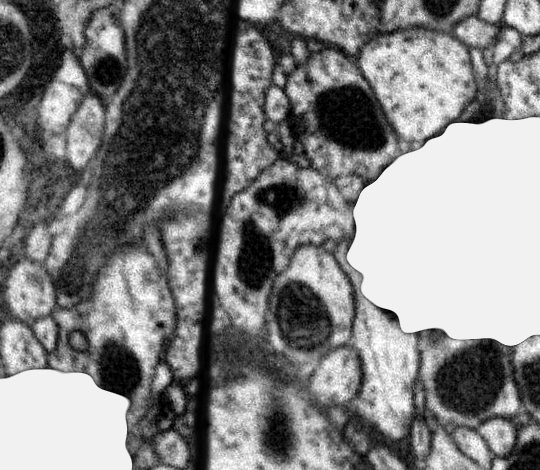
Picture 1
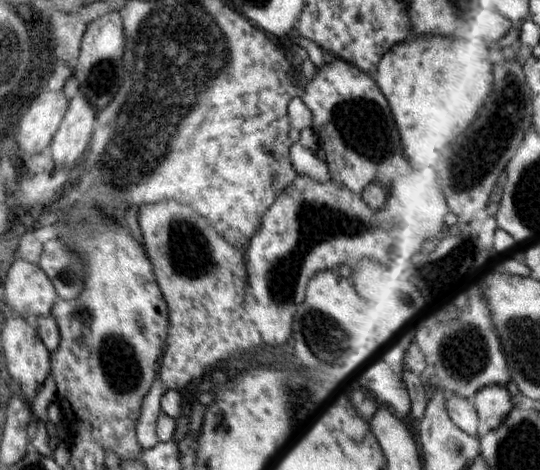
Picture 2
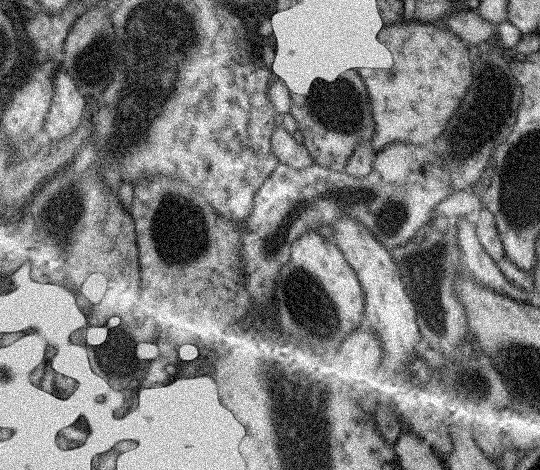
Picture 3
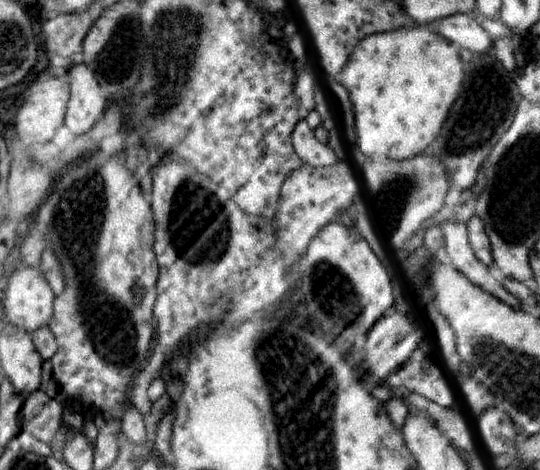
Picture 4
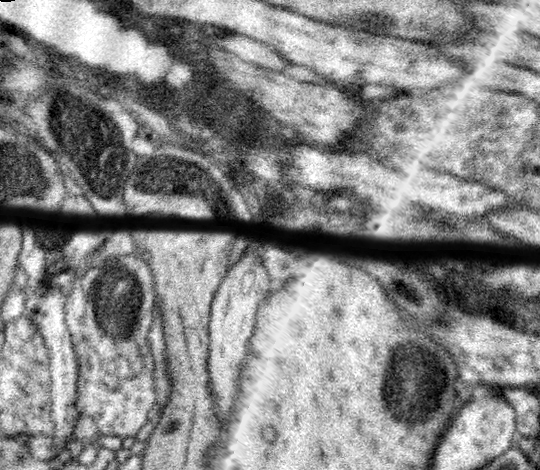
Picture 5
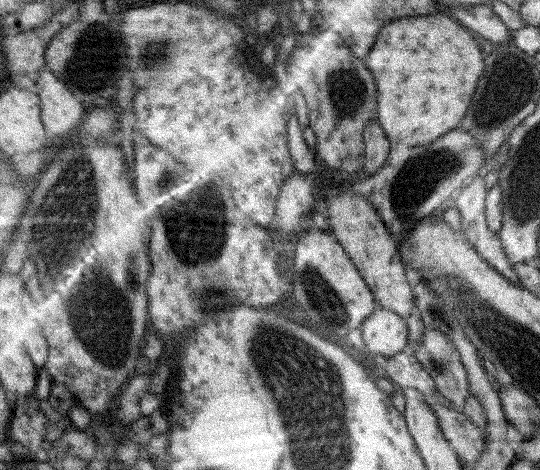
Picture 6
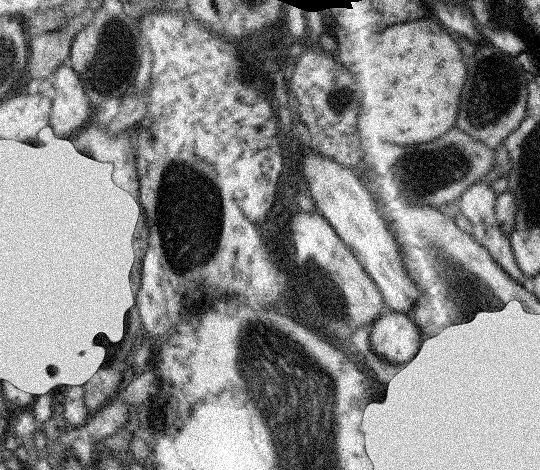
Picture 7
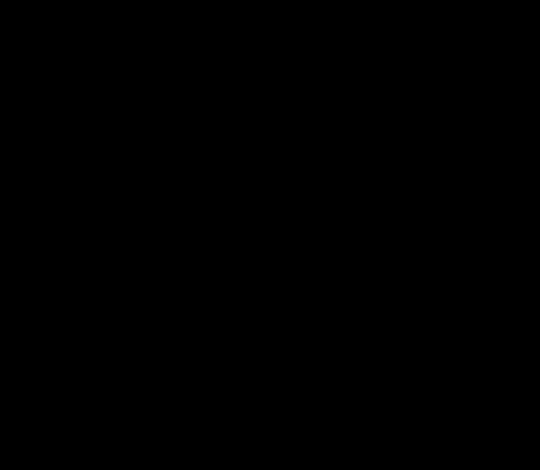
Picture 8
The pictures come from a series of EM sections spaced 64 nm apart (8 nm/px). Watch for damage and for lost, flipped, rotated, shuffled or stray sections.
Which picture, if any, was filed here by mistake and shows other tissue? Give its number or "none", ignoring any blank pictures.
5

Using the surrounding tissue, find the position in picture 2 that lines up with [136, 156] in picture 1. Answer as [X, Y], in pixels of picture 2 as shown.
[118, 168]

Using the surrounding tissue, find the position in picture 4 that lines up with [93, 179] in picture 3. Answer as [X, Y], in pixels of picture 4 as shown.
[113, 177]

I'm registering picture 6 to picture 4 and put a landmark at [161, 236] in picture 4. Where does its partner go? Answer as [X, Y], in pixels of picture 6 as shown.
[155, 228]

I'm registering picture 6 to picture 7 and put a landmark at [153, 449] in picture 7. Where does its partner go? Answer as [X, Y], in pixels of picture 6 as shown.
[160, 442]

